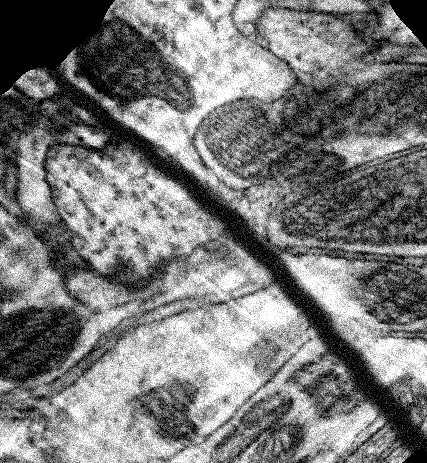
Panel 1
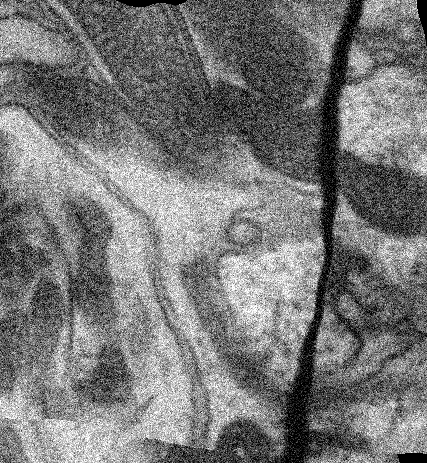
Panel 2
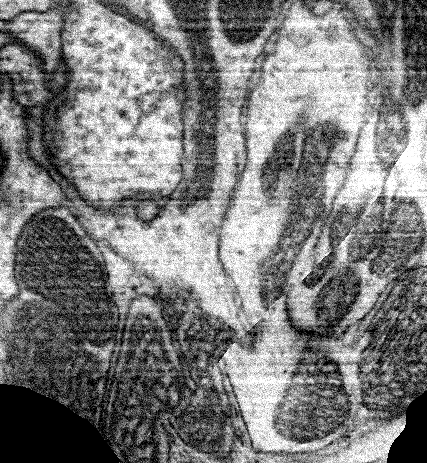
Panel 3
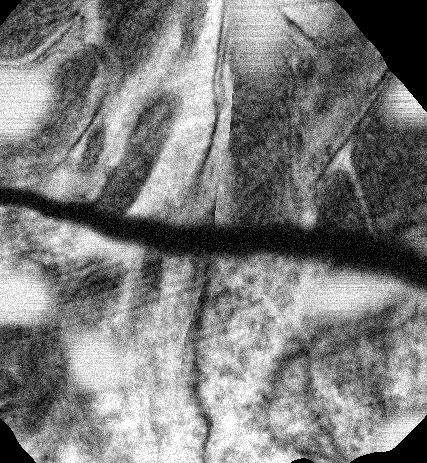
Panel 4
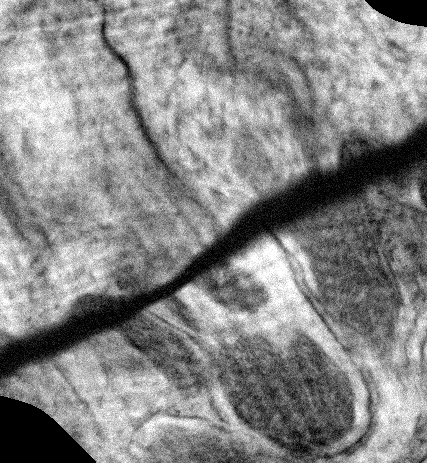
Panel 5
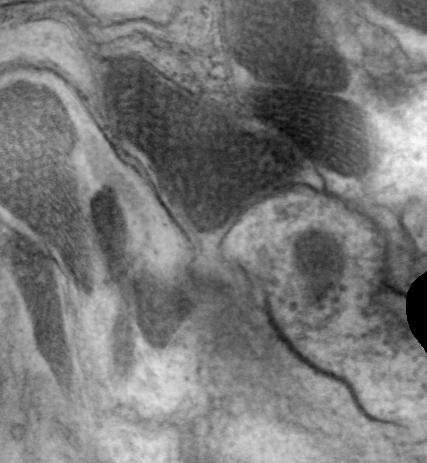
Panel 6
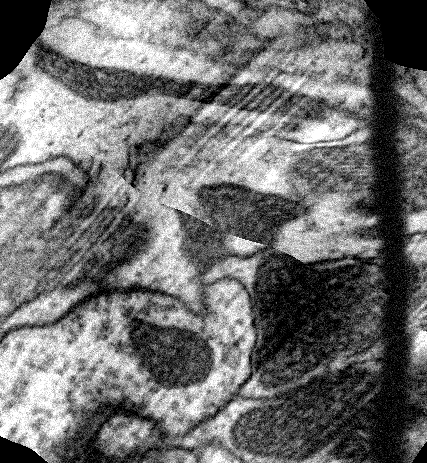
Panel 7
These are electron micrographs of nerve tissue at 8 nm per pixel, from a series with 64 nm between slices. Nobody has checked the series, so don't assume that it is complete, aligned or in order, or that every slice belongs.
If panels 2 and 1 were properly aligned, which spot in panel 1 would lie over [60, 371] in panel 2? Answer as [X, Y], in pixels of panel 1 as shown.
[213, 437]

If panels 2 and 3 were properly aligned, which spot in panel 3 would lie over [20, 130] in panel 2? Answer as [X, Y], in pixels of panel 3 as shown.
[266, 426]

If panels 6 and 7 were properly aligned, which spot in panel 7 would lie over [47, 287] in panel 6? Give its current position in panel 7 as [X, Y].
[322, 116]

